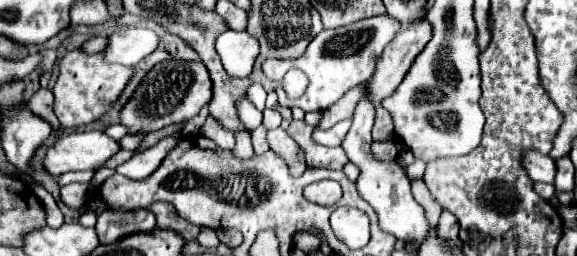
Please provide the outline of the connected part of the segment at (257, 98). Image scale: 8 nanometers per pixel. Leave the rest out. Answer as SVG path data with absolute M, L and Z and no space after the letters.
M251 82L251 84L249 84L247 96L249 96L249 100L251 100L259 110L265 110L265 98L267 98L267 92L265 92L265 88L263 88L259 82Z

